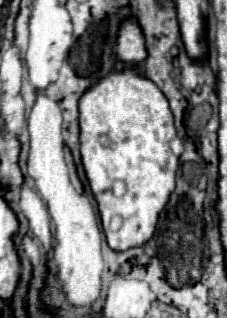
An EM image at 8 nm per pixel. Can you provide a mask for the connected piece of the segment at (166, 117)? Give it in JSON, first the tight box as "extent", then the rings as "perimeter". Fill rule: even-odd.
{"extent":[79,20,179,250],"perimeter":[[[133,20],[121,24],[115,52],[127,68],[97,82],[79,100],[81,160],[99,204],[101,226],[109,246],[127,250],[145,244],[153,236],[159,212],[175,188],[179,158],[171,152],[171,142],[177,134],[169,102],[151,80],[135,72],[135,64],[145,60],[145,40]]]}

